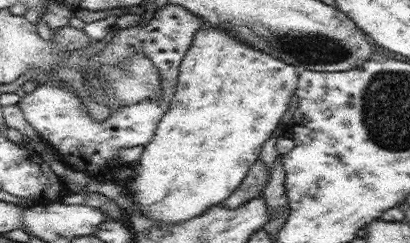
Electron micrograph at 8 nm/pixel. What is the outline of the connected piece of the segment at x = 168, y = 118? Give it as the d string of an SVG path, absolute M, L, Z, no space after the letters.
M210 26L204 28L206 32L198 30L194 34L190 48L180 62L178 84L168 110L158 122L150 144L146 144L138 156L132 182L128 180L126 184L128 196L138 204L136 208L140 214L154 222L186 222L232 196L246 178L250 166L258 160L262 144L270 138L278 124L282 124L290 96L296 92L298 74L294 66L256 52L250 44L224 30Z

